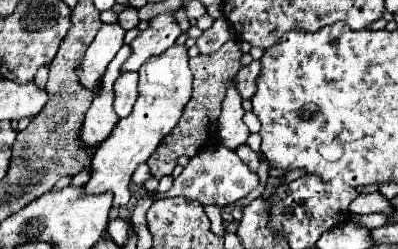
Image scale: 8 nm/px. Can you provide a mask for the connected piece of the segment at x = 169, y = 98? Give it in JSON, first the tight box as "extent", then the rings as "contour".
{"extent":[83,45,191,209],"contour":[[[173,45],[165,53],[151,57],[145,61],[139,69],[139,97],[133,105],[131,115],[125,119],[119,119],[115,125],[115,131],[107,137],[107,141],[101,143],[99,151],[93,155],[91,161],[91,177],[83,185],[83,195],[103,195],[113,193],[113,207],[121,209],[129,203],[129,183],[131,175],[137,169],[139,163],[145,163],[145,159],[159,147],[159,141],[163,141],[165,135],[171,133],[171,129],[177,125],[183,107],[191,99],[191,71],[187,65],[187,47],[185,45]]]}

